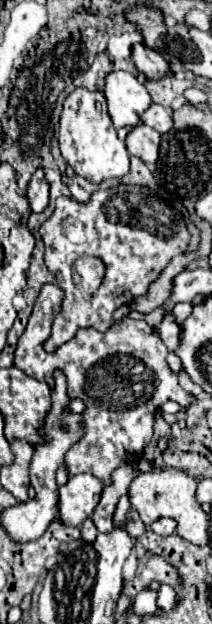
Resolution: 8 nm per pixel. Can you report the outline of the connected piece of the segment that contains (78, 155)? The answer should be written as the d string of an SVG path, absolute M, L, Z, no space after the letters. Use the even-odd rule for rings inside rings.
M76 88L64 100L64 108L60 114L60 130L58 130L60 152L68 166L76 172L76 176L86 178L88 182L100 184L108 178L122 178L130 170L126 144L118 140L116 128L108 116L106 96L100 90Z

